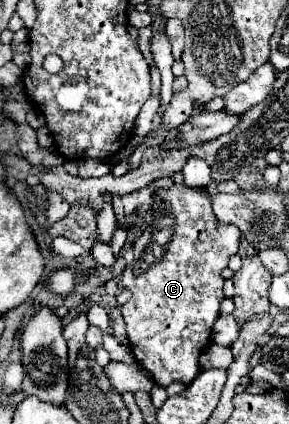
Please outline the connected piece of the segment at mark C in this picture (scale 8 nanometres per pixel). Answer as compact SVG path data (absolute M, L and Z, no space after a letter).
M173 185L171 189L159 189L159 193L153 195L151 217L147 219L145 231L141 233L141 237L139 237L139 239L135 241L135 245L133 245L133 255L135 255L135 257L133 257L133 263L127 265L127 269L125 269L123 277L121 277L121 285L133 293L133 297L129 299L129 303L125 303L125 305L121 307L121 311L123 311L125 325L127 325L127 339L129 339L131 351L133 351L133 355L135 355L137 363L139 363L143 369L147 369L147 371L151 373L151 377L153 377L153 381L155 381L157 385L167 387L167 385L173 383L173 381L185 381L185 383L189 383L189 381L193 381L193 379L199 375L199 371L201 371L201 367L199 367L199 357L201 357L201 353L207 349L207 345L211 343L211 329L213 329L213 323L215 323L217 317L219 317L219 305L221 305L221 301L225 299L225 295L223 295L221 271L227 267L229 257L235 255L237 249L239 249L239 229L235 229L235 227L231 227L231 225L223 225L223 227L215 225L215 215L213 215L213 209L211 209L211 197L209 197L209 193L199 193L197 189L187 189L185 185Z

